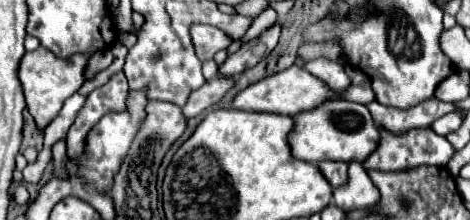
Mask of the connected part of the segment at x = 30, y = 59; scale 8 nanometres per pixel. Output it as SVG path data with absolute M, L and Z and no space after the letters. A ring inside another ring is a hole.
M39 47L31 53L25 53L21 57L17 77L19 77L21 87L23 87L27 109L33 115L39 131L43 131L59 115L65 99L71 97L73 93L77 93L77 89L83 85L83 81L85 81L83 71L85 71L87 59L89 59L89 55L85 55L85 57L83 55L73 55L71 59L59 59L43 47Z

